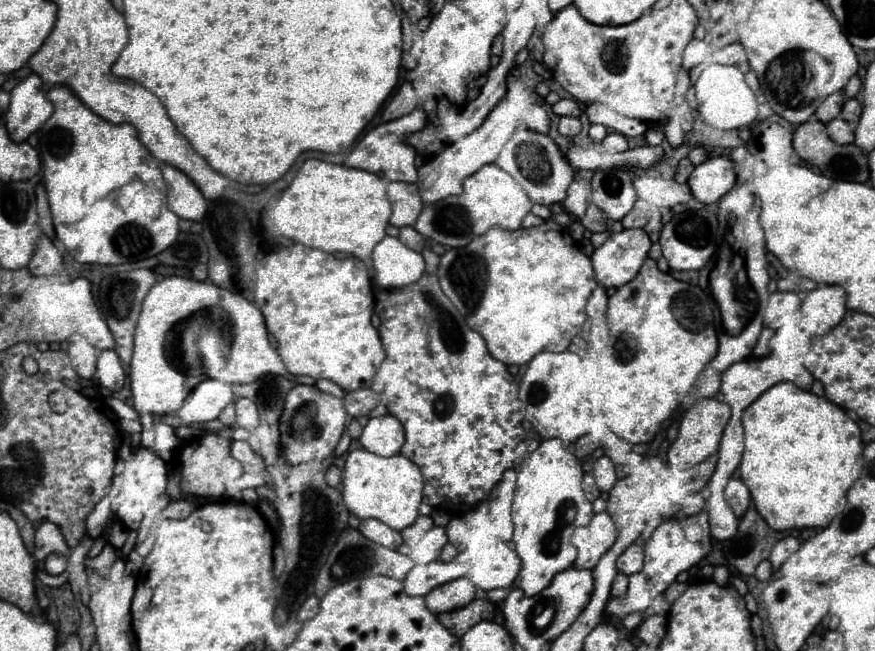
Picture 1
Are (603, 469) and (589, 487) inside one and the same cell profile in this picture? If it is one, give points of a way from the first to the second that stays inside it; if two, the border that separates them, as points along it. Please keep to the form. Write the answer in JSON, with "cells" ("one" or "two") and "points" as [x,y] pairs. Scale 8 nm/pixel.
{"cells":"two","points":[[590,472],[593,474],[597,487],[603,492],[603,495]]}

